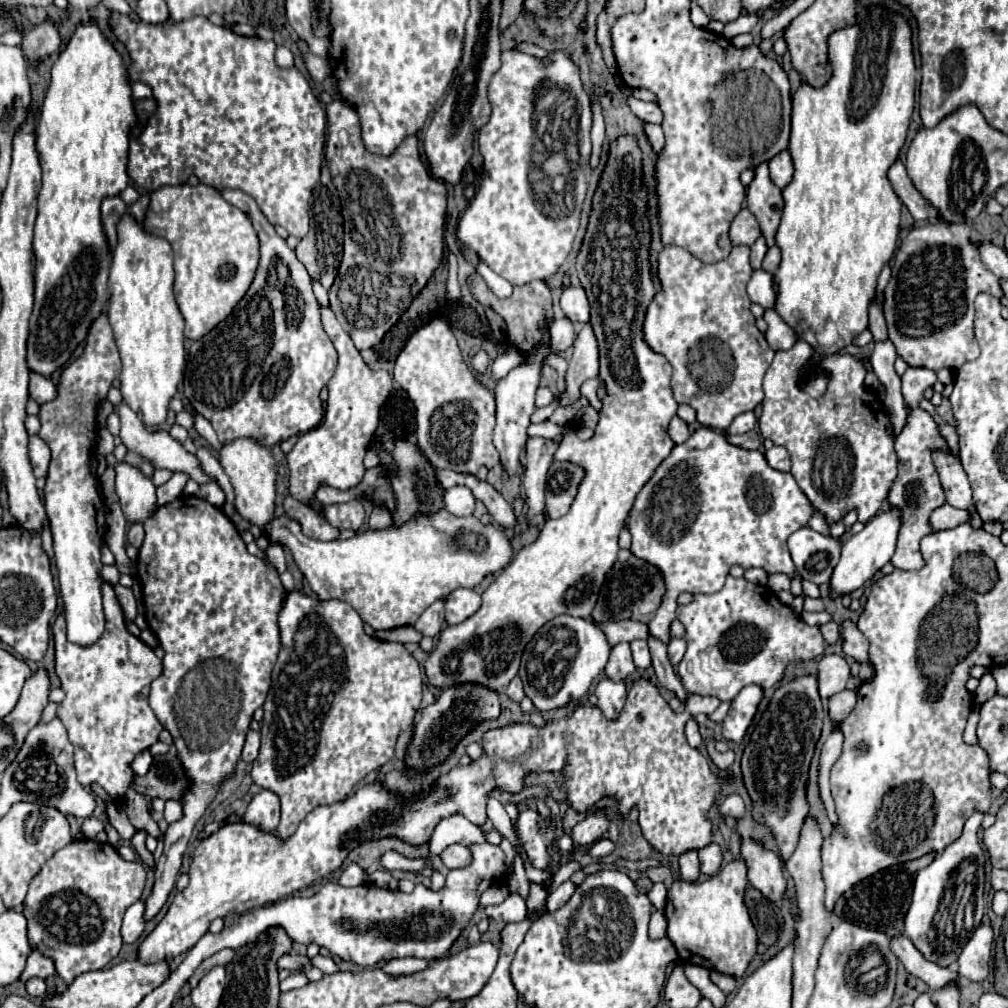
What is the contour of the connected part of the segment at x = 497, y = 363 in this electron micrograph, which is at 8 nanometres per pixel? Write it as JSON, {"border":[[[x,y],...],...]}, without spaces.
{"border":[[[509,347],[507,353],[497,355],[497,359],[491,365],[491,375],[495,381],[503,379],[513,367],[517,367],[519,363],[523,363],[523,355],[519,355],[519,351],[515,351],[515,347]]]}

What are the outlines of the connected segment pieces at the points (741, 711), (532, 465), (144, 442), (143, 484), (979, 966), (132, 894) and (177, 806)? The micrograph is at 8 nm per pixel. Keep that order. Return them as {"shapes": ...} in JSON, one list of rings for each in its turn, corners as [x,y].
{"shapes":[[[[759,685],[743,687],[743,691],[737,695],[737,701],[733,701],[725,721],[723,721],[723,737],[729,741],[739,743],[749,725],[753,723],[753,717],[757,713],[757,707],[763,699],[763,689]]],[[[531,437],[527,441],[527,461],[525,461],[525,475],[523,475],[523,487],[527,493],[527,505],[529,505],[529,523],[537,525],[543,521],[543,509],[545,509],[545,475],[549,465],[553,463],[553,455],[559,447],[559,441],[545,439],[545,437]]],[[[121,403],[119,407],[115,407],[115,411],[117,411],[119,417],[121,417],[121,433],[119,433],[119,437],[121,437],[121,441],[125,443],[125,447],[127,447],[129,451],[141,455],[141,459],[145,459],[147,463],[151,463],[155,469],[169,469],[169,471],[173,471],[173,473],[185,473],[185,475],[189,475],[189,479],[197,481],[199,485],[215,481],[209,473],[205,473],[205,469],[201,467],[197,455],[185,451],[183,443],[179,443],[177,439],[173,439],[173,437],[169,435],[169,431],[147,427],[147,425],[139,419],[139,415],[135,415],[135,411],[131,411],[131,407],[127,407],[127,403]]],[[[113,454],[106,457],[117,473],[117,495],[127,521],[145,521],[155,511],[155,485],[153,481],[135,465],[127,461],[117,461]]],[[[979,925],[959,955],[959,975],[967,981],[983,981],[989,975],[989,959],[993,947],[991,927]]],[[[71,841],[59,849],[31,881],[25,909],[29,943],[55,959],[55,971],[71,983],[85,971],[103,969],[121,949],[121,921],[125,909],[141,899],[145,867],[125,861],[109,843]]],[[[169,799],[169,801],[165,801],[165,821],[167,823],[173,823],[175,819],[179,819],[179,815],[181,815],[181,803],[179,801],[175,801],[175,799]]]]}

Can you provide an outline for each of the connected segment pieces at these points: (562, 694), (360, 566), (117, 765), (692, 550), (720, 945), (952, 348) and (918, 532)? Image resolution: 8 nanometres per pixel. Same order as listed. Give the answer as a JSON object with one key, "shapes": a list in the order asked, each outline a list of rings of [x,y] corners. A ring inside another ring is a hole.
{"shapes":[[[[559,615],[545,623],[525,647],[519,669],[525,695],[541,713],[567,707],[571,701],[587,695],[593,679],[605,669],[609,653],[611,645],[607,635],[591,619]]],[[[445,509],[439,511],[433,517],[417,515],[411,523],[403,527],[387,527],[383,531],[367,531],[363,535],[355,535],[347,541],[319,541],[309,539],[301,531],[301,523],[297,519],[291,519],[289,515],[275,515],[263,531],[273,543],[285,545],[297,567],[303,571],[305,579],[309,581],[311,589],[317,593],[319,599],[343,599],[349,603],[361,619],[377,629],[395,629],[401,625],[413,625],[415,619],[435,601],[445,599],[451,591],[459,587],[475,587],[483,581],[485,575],[497,573],[503,567],[509,565],[513,557],[513,547],[509,543],[509,537],[501,525],[487,523],[483,525],[479,519],[471,517],[455,517],[447,513]]],[[[109,583],[101,585],[101,593],[103,593],[103,611],[105,611],[105,631],[101,635],[101,639],[89,647],[81,647],[81,645],[73,645],[67,641],[65,637],[65,615],[57,615],[55,623],[53,623],[53,641],[55,641],[55,671],[59,681],[63,681],[63,691],[65,691],[65,699],[59,703],[57,709],[57,717],[61,719],[61,723],[65,725],[67,733],[69,733],[69,741],[75,747],[75,769],[77,769],[77,779],[81,785],[91,785],[97,783],[101,785],[107,795],[113,801],[123,801],[129,783],[133,779],[133,771],[131,771],[131,761],[135,759],[137,753],[149,749],[163,725],[157,721],[155,713],[149,707],[149,685],[151,681],[161,673],[161,659],[153,653],[153,649],[149,645],[145,645],[139,637],[131,635],[125,627],[125,615],[123,609],[119,607],[119,601],[115,597],[115,591]]],[[[711,427],[695,429],[685,443],[673,447],[669,457],[643,485],[627,517],[627,527],[633,535],[631,553],[657,567],[665,581],[661,607],[649,623],[651,637],[659,639],[661,643],[669,643],[671,623],[677,619],[679,593],[719,591],[733,565],[741,565],[743,569],[761,567],[767,573],[785,573],[789,579],[793,579],[797,571],[791,555],[787,555],[787,539],[797,529],[807,527],[813,513],[815,507],[799,489],[795,477],[791,473],[771,469],[761,451],[749,451],[731,445],[723,431],[715,431]]],[[[743,857],[701,883],[675,881],[667,895],[667,937],[675,945],[685,963],[711,967],[731,977],[743,977],[749,963],[757,955],[757,931],[745,905],[747,863]],[[695,953],[695,955],[687,955]]],[[[923,223],[903,237],[893,259],[891,281],[885,289],[883,313],[889,327],[889,341],[909,367],[927,367],[933,371],[949,367],[957,371],[963,363],[979,357],[979,345],[973,339],[973,301],[981,291],[1003,297],[1003,289],[999,277],[981,261],[981,243],[977,237],[979,233],[971,223]]],[[[921,407],[911,409],[911,413],[907,415],[907,423],[905,423],[903,431],[895,437],[895,453],[897,453],[897,459],[899,459],[899,475],[893,481],[893,485],[889,489],[889,497],[887,497],[889,507],[897,507],[899,513],[901,513],[899,541],[897,541],[895,555],[891,557],[891,565],[897,567],[897,569],[921,569],[921,567],[925,567],[925,559],[919,551],[919,541],[925,535],[935,533],[935,529],[929,523],[929,515],[937,507],[947,503],[937,467],[933,463],[935,451],[949,451],[947,441],[941,437],[935,419],[927,411],[923,411]]]]}

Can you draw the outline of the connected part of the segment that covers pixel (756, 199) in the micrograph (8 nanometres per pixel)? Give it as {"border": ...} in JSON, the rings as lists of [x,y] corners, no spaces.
{"border":[[[761,161],[755,167],[755,177],[751,185],[747,187],[747,207],[755,215],[755,219],[761,225],[761,233],[767,239],[769,251],[763,261],[763,269],[773,273],[775,267],[779,265],[781,253],[775,247],[775,231],[779,227],[781,211],[783,211],[783,199],[781,199],[781,189],[771,181],[769,177],[769,167],[767,161]]]}

